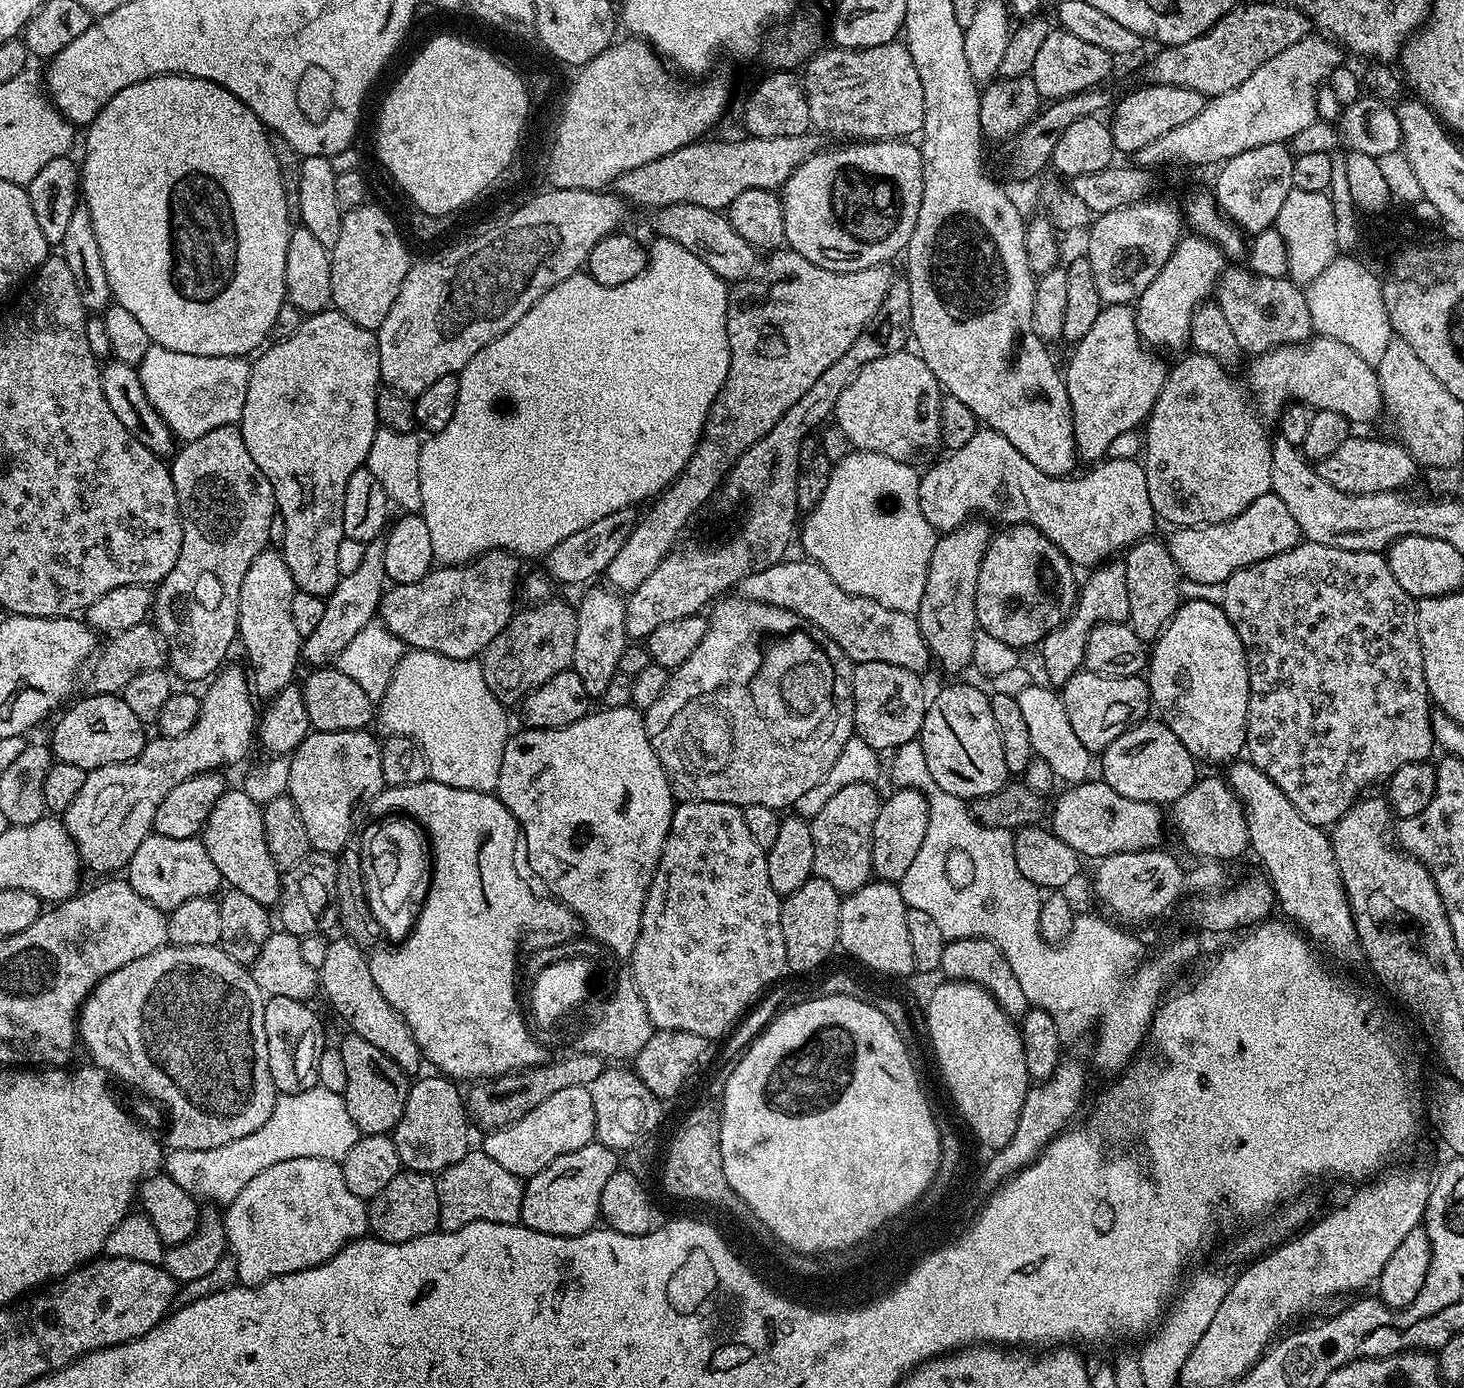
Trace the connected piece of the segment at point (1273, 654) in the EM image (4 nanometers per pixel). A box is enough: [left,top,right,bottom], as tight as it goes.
[1222,542,1435,826]

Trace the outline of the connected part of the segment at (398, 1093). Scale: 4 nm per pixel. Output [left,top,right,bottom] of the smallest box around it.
[338,1034,409,1136]

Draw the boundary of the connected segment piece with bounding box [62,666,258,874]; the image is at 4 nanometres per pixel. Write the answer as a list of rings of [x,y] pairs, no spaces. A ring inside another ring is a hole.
[[[229,666],[221,667],[220,671],[215,676],[211,677],[209,686],[205,692],[202,692],[202,699],[200,702],[200,713],[198,714],[198,722],[194,722],[194,726],[190,726],[190,730],[186,730],[186,734],[178,734],[177,736],[160,736],[156,740],[149,739],[144,745],[142,754],[138,754],[138,758],[134,758],[125,764],[111,764],[110,766],[102,766],[101,768],[93,768],[88,772],[86,782],[82,782],[82,790],[78,790],[78,794],[74,797],[74,802],[70,802],[70,806],[62,813],[62,823],[67,832],[72,836],[72,841],[76,844],[76,849],[80,851],[80,858],[85,869],[88,868],[92,872],[104,872],[100,874],[116,874],[119,870],[127,869],[130,858],[134,854],[134,850],[138,850],[138,846],[142,846],[142,842],[147,836],[153,835],[152,819],[154,814],[158,814],[158,806],[162,806],[162,802],[166,798],[166,794],[170,794],[170,790],[174,790],[174,786],[180,785],[181,782],[186,782],[186,778],[194,778],[200,776],[203,772],[215,772],[217,770],[224,770],[227,764],[236,764],[248,751],[252,748],[252,740],[254,744],[254,737],[257,735],[258,727],[258,708],[252,705],[254,701],[254,692],[250,687],[250,676],[243,667],[228,668]]]

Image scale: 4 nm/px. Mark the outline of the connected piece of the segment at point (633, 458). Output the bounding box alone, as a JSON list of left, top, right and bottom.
[365,238,730,554]

